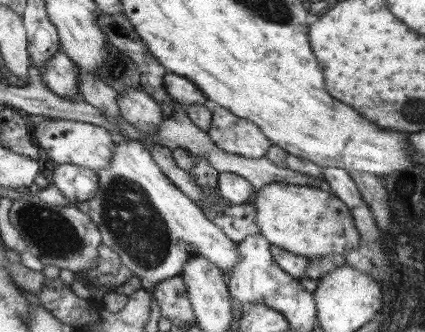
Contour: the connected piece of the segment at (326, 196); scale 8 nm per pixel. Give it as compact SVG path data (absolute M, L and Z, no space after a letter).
M270 183L256 190L255 224L260 235L273 246L278 246L306 259L342 254L358 248L360 234L350 209L329 190L287 183Z

